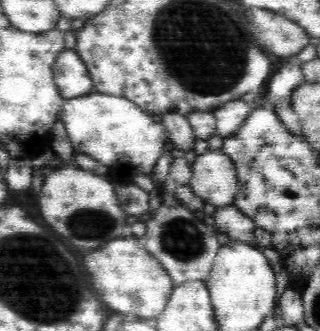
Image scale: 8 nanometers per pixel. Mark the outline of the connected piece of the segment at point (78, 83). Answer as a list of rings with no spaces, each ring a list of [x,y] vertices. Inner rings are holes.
[[[65,48],[57,54],[52,72],[63,99],[73,99],[94,91],[94,83],[85,62],[75,49]]]

